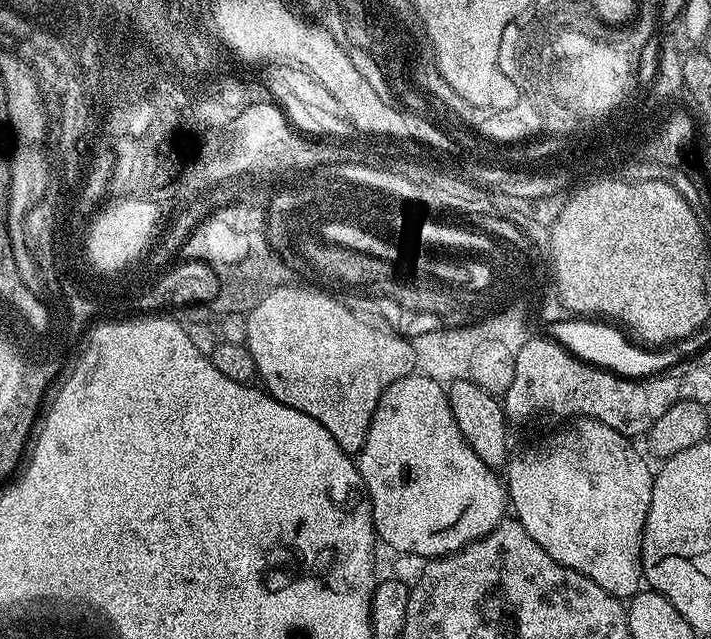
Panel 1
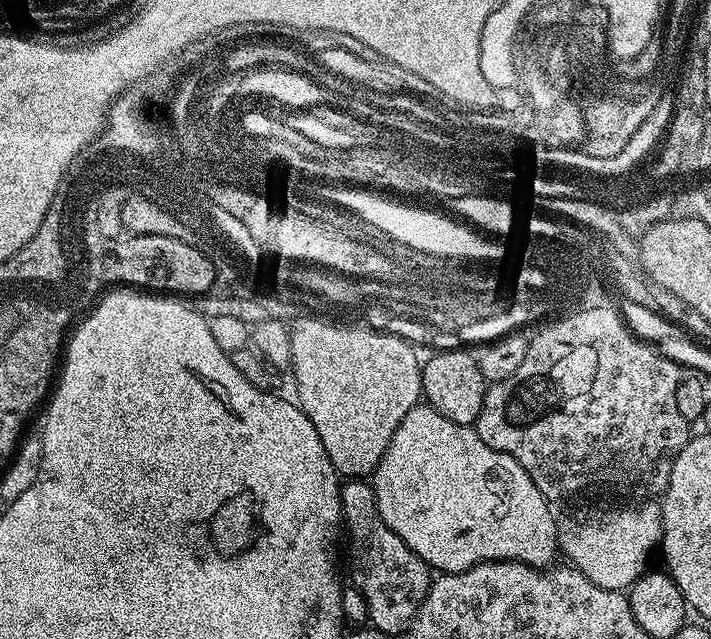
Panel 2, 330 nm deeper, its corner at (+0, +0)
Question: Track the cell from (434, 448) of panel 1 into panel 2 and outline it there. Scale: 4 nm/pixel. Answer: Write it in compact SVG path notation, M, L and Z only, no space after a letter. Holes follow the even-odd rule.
M427 403L415 404L410 414L402 418L398 430L394 430L394 438L390 438L390 446L382 462L378 462L376 471L370 477L370 483L382 522L386 522L386 526L390 526L390 530L394 530L394 534L398 534L398 538L402 538L402 542L406 542L406 546L410 546L410 550L414 550L414 554L418 554L418 558L422 558L422 562L426 562L429 569L437 573L465 572L467 568L485 564L488 560L517 560L535 568L545 569L555 561L552 559L558 556L558 523L556 524L555 518L552 517L553 505L542 494L542 490L534 486L530 474L526 474L526 470L522 470L522 466L518 466L518 462L510 458L510 454L502 454L486 446L486 442L482 442L482 438L476 433L475 427L450 422L450 418L438 414L438 410L434 410Z

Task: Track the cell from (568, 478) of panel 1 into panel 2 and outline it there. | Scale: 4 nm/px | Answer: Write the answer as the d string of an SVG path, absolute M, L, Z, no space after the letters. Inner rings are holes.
M648 498L645 504L632 504L629 508L612 508L604 517L596 512L584 512L577 518L576 524L569 528L561 527L558 532L558 548L568 555L567 563L577 568L582 575L590 578L594 586L602 586L606 590L624 592L631 588L635 580L649 571L648 559L652 551L661 547L664 539L664 509L655 499Z

